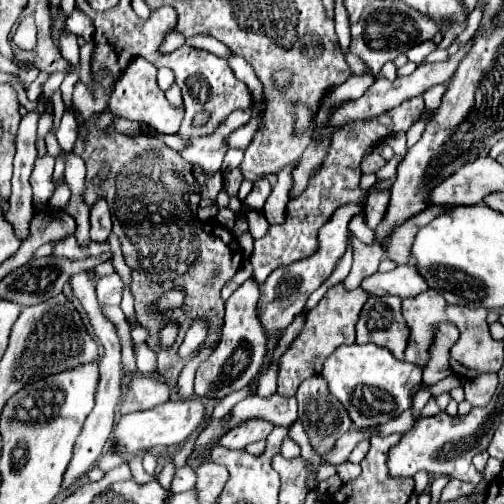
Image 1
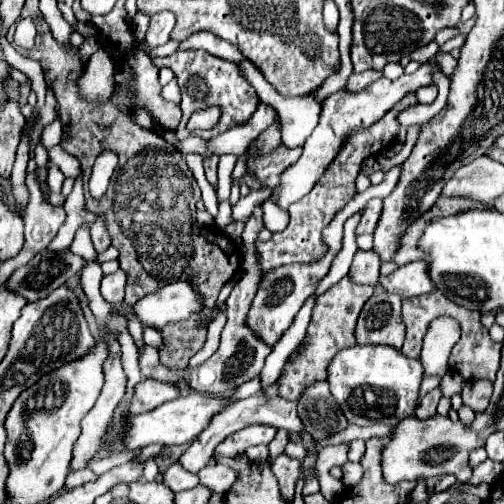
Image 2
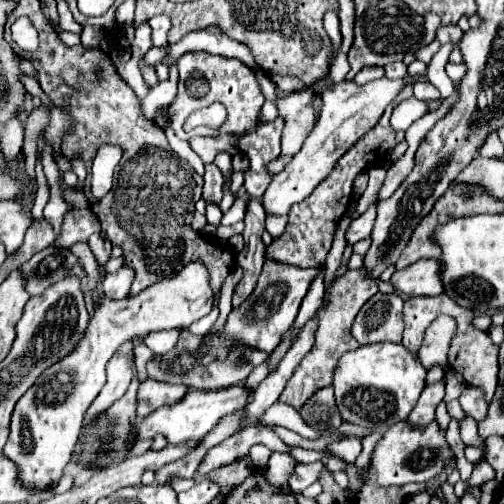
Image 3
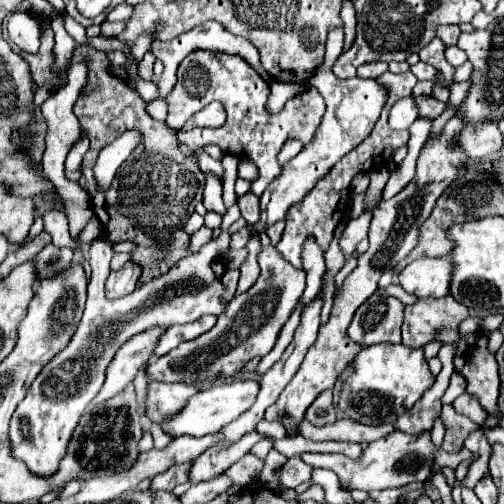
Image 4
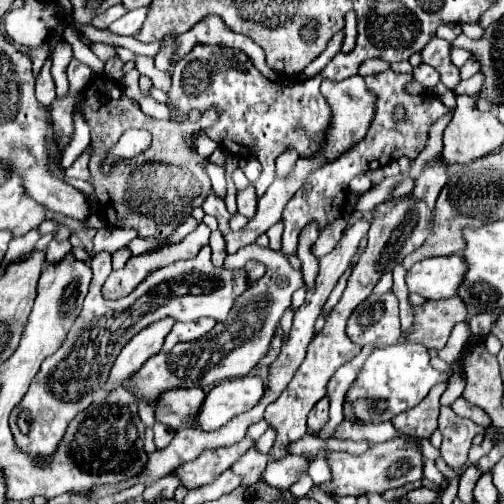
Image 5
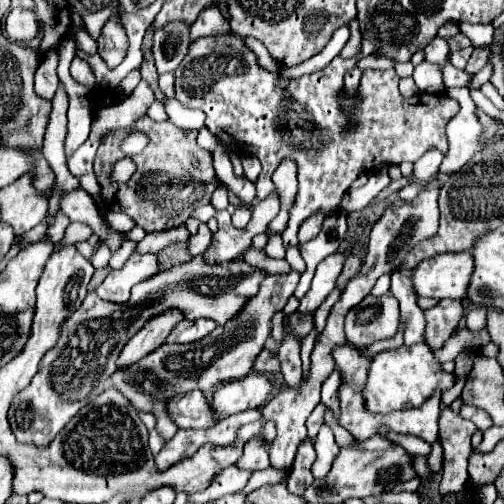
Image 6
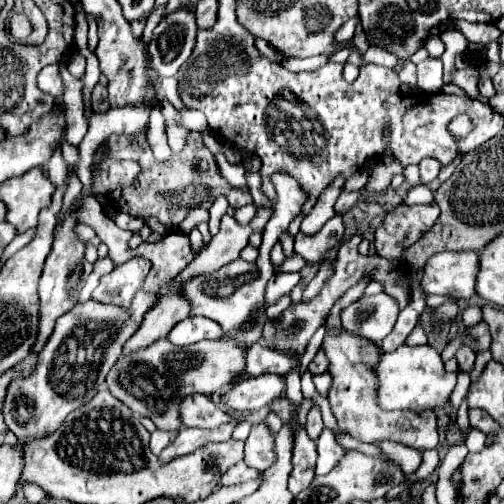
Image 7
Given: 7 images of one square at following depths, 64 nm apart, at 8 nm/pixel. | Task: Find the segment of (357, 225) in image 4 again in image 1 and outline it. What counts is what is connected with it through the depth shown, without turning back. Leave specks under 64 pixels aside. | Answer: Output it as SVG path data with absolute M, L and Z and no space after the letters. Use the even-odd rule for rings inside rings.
M382 192L382 194L370 194L368 200L366 200L366 206L364 206L364 222L370 230L374 230L382 216L384 216L384 208L388 206L388 192Z

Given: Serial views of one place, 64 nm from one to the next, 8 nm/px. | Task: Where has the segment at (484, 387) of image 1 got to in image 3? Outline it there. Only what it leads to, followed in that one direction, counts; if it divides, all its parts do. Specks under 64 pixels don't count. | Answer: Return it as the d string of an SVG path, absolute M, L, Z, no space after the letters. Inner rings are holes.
M466 388L460 398L458 398L462 410L472 416L474 420L484 420L486 416L486 410L488 410L488 404L484 404L482 400L482 392L478 388Z

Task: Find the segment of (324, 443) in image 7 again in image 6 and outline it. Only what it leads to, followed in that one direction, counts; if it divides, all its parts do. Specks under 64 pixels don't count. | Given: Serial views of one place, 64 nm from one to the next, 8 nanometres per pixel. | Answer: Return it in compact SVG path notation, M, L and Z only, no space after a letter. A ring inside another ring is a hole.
M322 426L316 440L314 440L314 448L318 452L318 458L312 466L312 472L314 472L314 478L324 478L328 472L330 472L330 466L332 466L332 460L334 456L340 452L340 448L336 446L334 442L334 434L328 426Z

